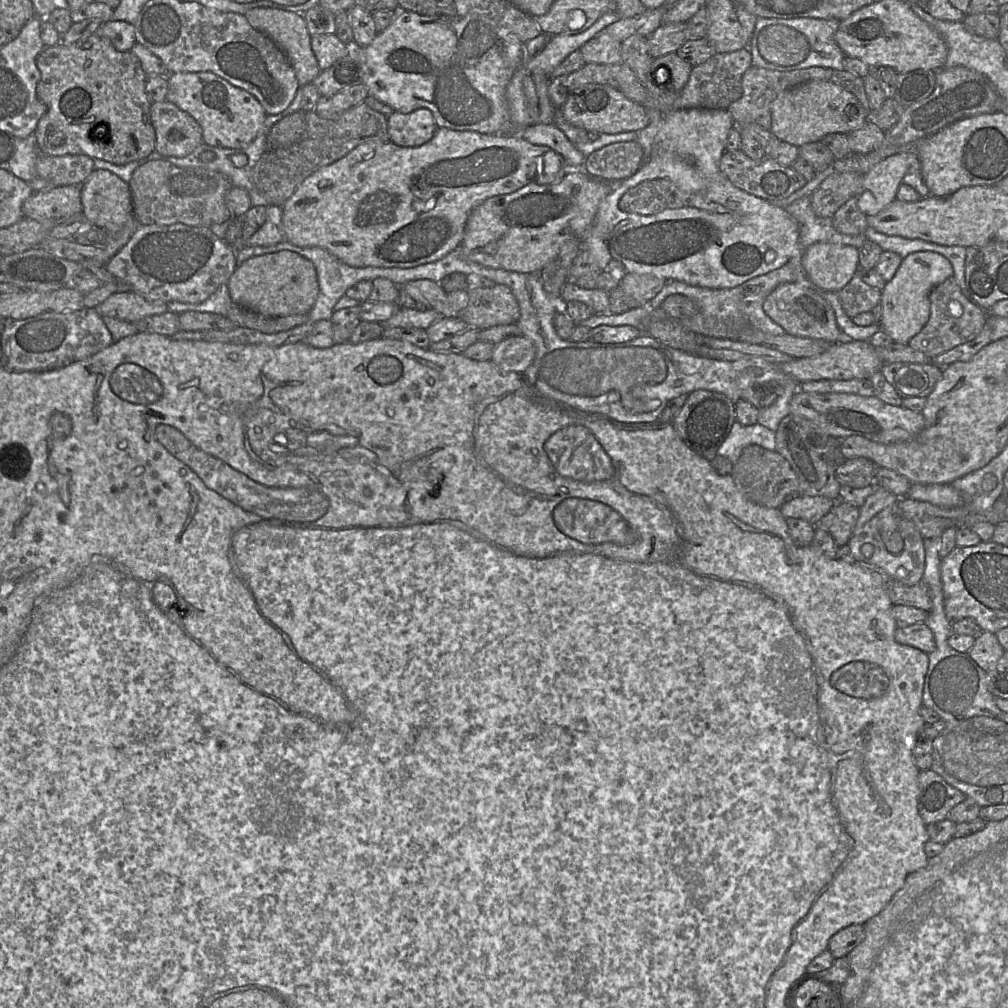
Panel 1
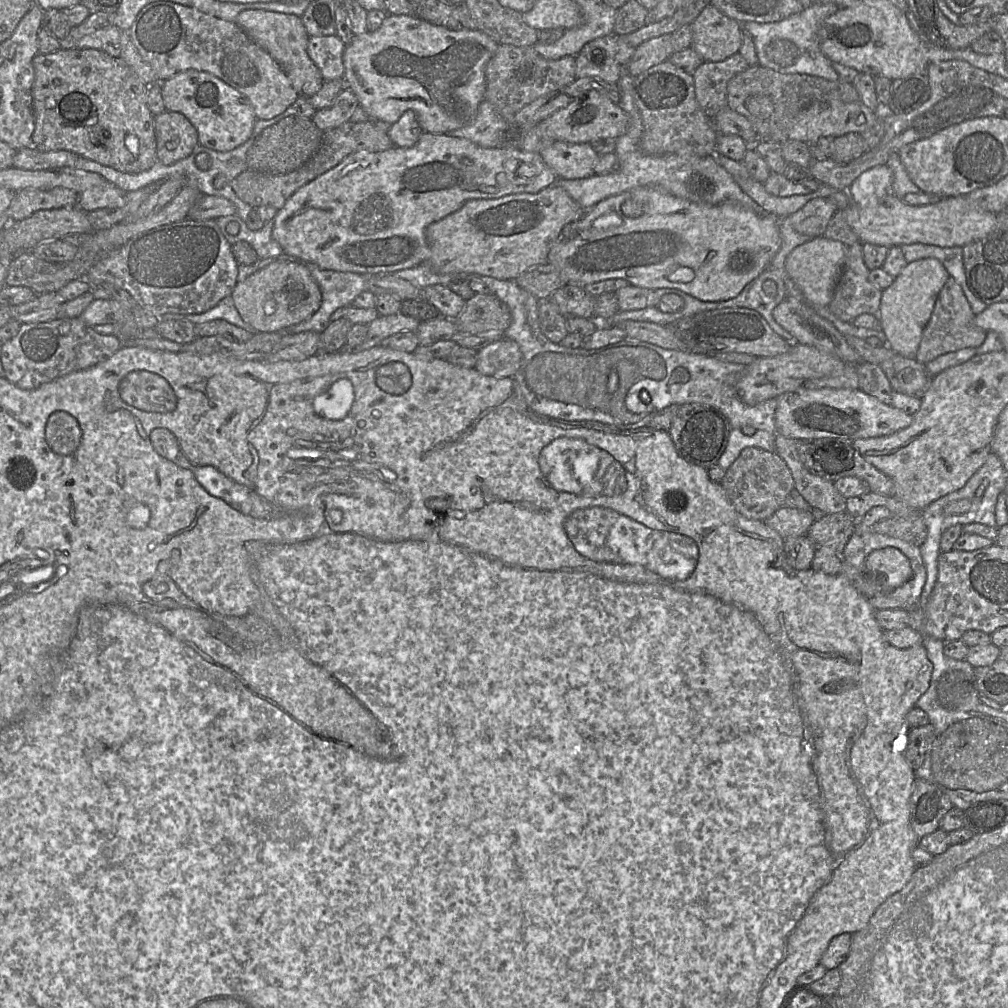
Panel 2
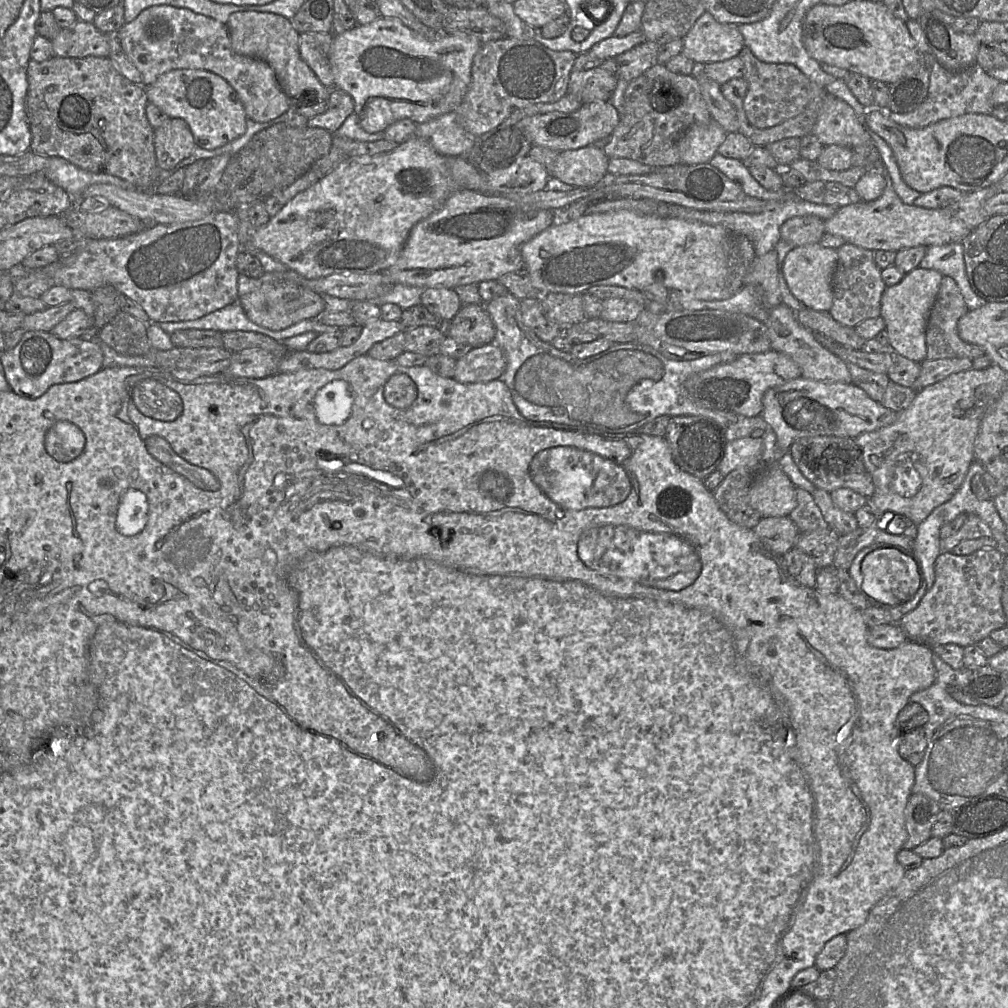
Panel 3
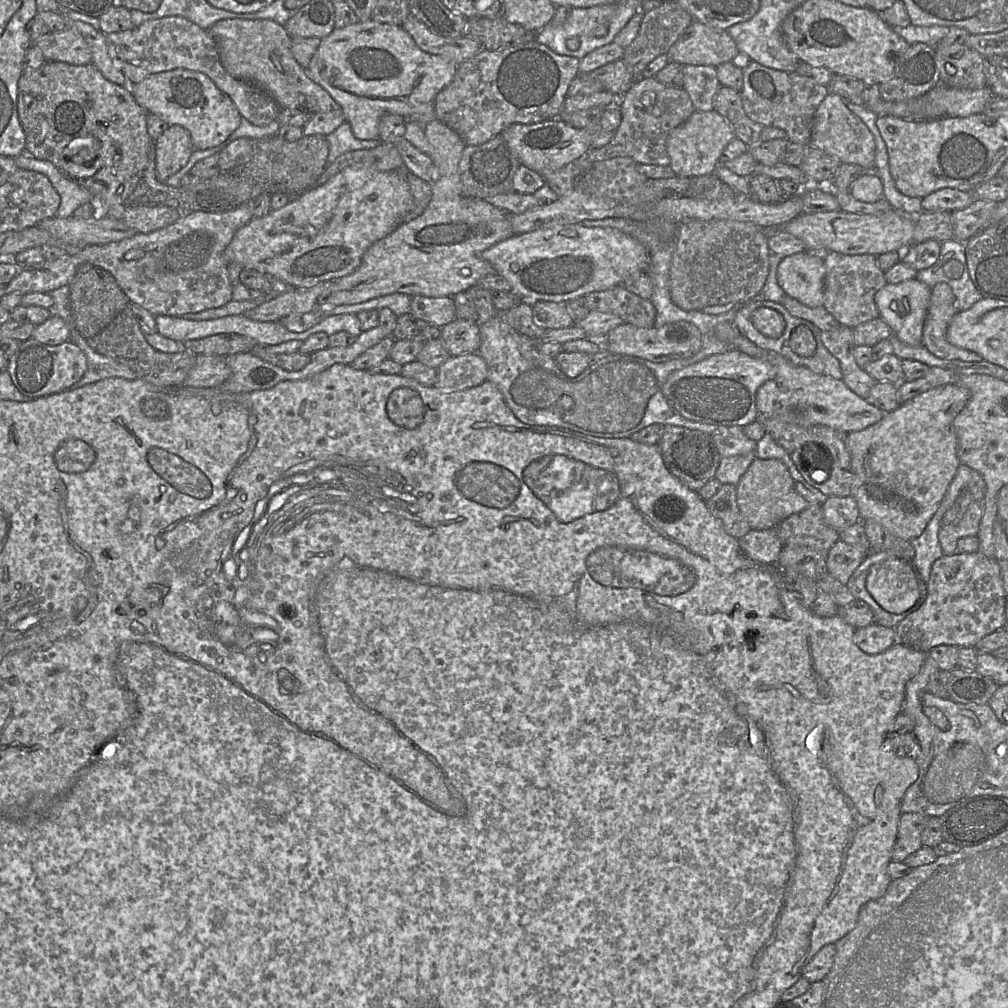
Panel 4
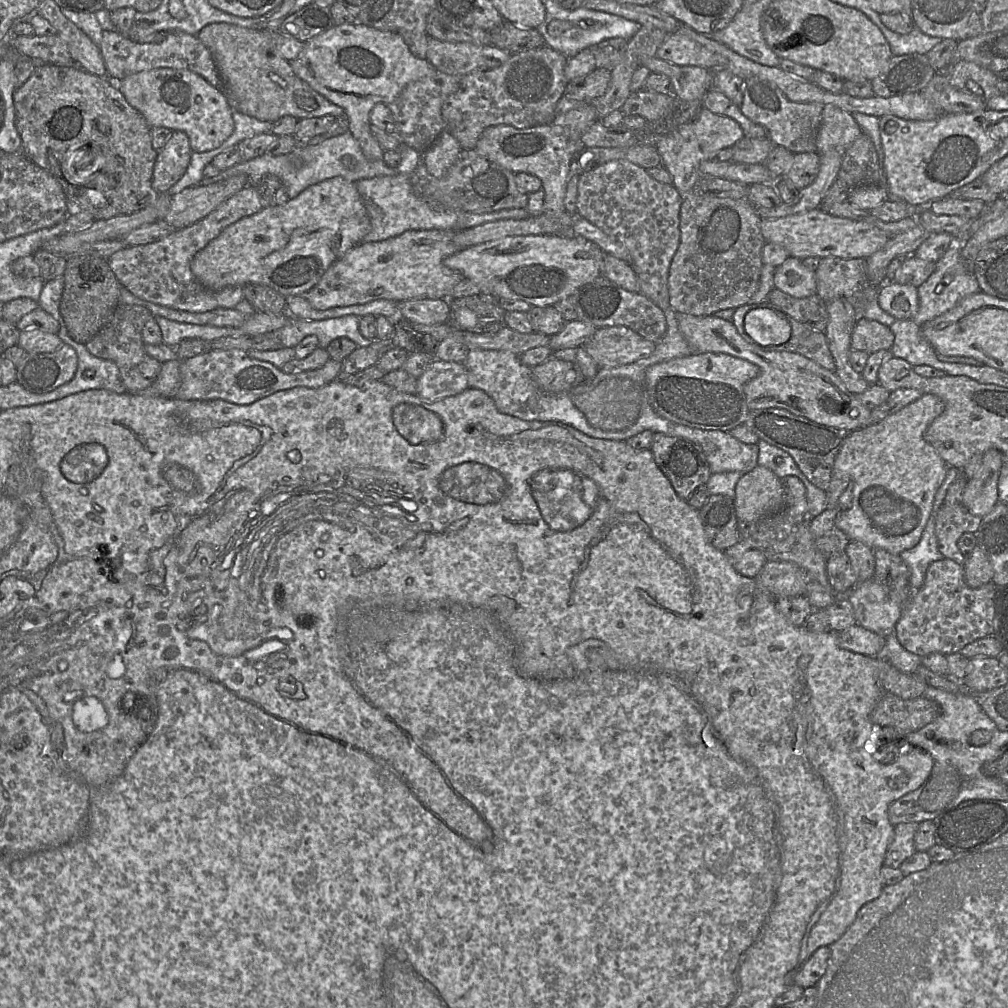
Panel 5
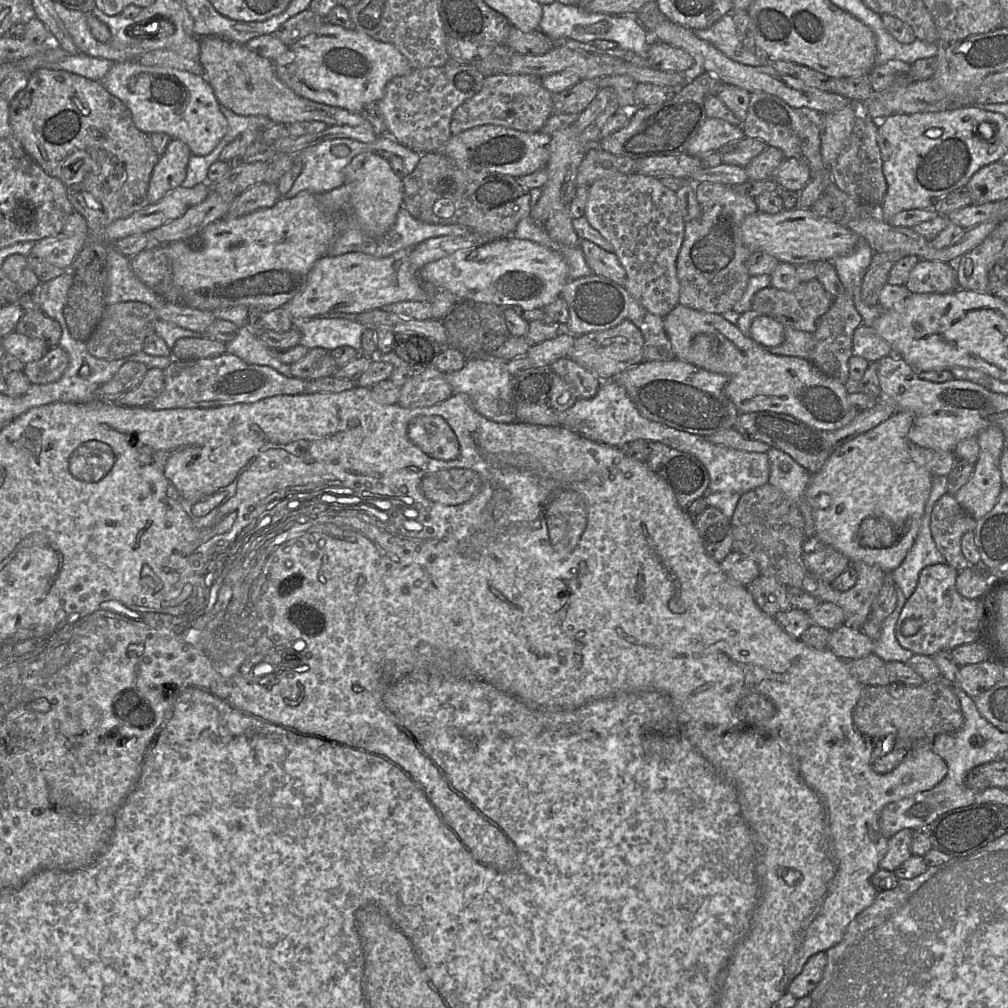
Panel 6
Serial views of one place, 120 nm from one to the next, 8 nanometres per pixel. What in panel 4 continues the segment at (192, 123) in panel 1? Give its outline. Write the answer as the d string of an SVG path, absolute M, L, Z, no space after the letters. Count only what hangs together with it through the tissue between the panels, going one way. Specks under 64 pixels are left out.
M178 124L168 128L155 140L155 170L157 178L166 182L188 162L194 145L189 131Z

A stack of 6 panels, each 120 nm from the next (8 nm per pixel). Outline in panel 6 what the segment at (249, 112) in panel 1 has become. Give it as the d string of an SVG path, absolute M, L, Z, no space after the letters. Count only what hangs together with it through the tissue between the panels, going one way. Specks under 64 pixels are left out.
M127 60L113 62L101 83L128 107L138 129L149 135L163 132L171 138L179 138L188 145L193 155L209 154L228 131L228 121L221 111L221 104L203 75L196 75L173 67L147 66L135 60Z

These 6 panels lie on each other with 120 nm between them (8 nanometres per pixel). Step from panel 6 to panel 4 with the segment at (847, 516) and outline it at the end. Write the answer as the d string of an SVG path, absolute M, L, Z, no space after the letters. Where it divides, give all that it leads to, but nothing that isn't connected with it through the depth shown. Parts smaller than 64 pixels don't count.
M942 385L901 404L866 429L848 433L855 475L850 495L857 502L861 521L874 520L907 541L923 533L960 465L953 421L969 399L966 388Z

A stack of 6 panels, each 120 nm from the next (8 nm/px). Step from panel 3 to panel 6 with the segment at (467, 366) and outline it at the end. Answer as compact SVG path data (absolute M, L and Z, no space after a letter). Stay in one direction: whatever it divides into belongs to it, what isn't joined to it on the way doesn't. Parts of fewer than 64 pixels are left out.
M426 367L401 387L397 404L404 408L430 407L447 400L453 393L446 374L435 367Z

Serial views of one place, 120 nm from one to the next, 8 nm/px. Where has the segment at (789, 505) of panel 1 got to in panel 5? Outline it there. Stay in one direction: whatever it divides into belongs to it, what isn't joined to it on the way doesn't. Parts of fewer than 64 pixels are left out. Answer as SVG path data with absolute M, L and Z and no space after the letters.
M741 539L724 553L732 567L747 578L757 577L767 562L763 552L750 539Z

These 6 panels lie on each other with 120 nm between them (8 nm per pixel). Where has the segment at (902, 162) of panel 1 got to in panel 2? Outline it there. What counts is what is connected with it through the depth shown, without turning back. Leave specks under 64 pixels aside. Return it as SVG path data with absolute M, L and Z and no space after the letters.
M887 165L863 172L847 190L851 202L861 207L877 203L891 193L892 180L893 174Z

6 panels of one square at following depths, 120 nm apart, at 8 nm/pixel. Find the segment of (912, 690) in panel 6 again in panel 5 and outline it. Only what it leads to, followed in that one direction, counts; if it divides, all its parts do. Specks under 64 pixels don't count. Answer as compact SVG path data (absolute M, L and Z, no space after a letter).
M884 693L870 719L873 724L894 727L906 736L933 722L940 714L941 707L934 700L921 696L905 700L892 693Z

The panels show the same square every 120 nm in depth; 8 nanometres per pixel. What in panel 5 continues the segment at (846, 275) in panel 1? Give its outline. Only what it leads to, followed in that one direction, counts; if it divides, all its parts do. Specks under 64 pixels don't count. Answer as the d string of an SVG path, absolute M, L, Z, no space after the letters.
M789 257L776 267L774 286L795 298L806 298L817 293L815 272L795 257Z

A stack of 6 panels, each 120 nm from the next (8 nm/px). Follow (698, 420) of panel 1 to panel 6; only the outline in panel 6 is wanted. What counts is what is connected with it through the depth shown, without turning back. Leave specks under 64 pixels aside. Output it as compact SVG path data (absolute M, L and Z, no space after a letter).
M660 442L648 445L648 467L672 487L681 508L687 509L691 502L707 494L710 477L697 457Z

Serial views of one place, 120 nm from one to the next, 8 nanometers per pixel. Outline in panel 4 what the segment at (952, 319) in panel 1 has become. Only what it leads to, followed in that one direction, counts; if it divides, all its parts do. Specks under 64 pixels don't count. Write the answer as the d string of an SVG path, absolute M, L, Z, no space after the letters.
M944 282L931 289L931 298L925 318L922 343L930 353L940 359L978 362L983 358L972 351L958 348L947 341L946 333L952 318L956 315L955 295Z

